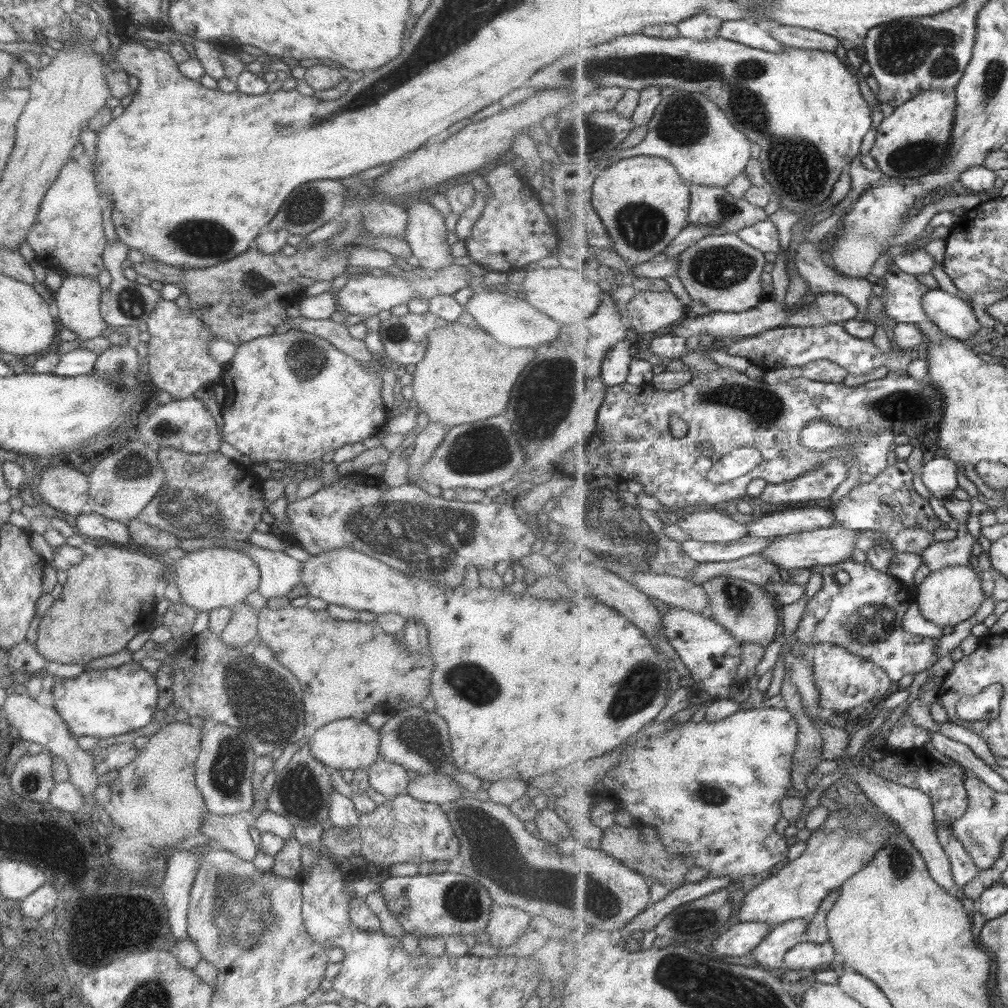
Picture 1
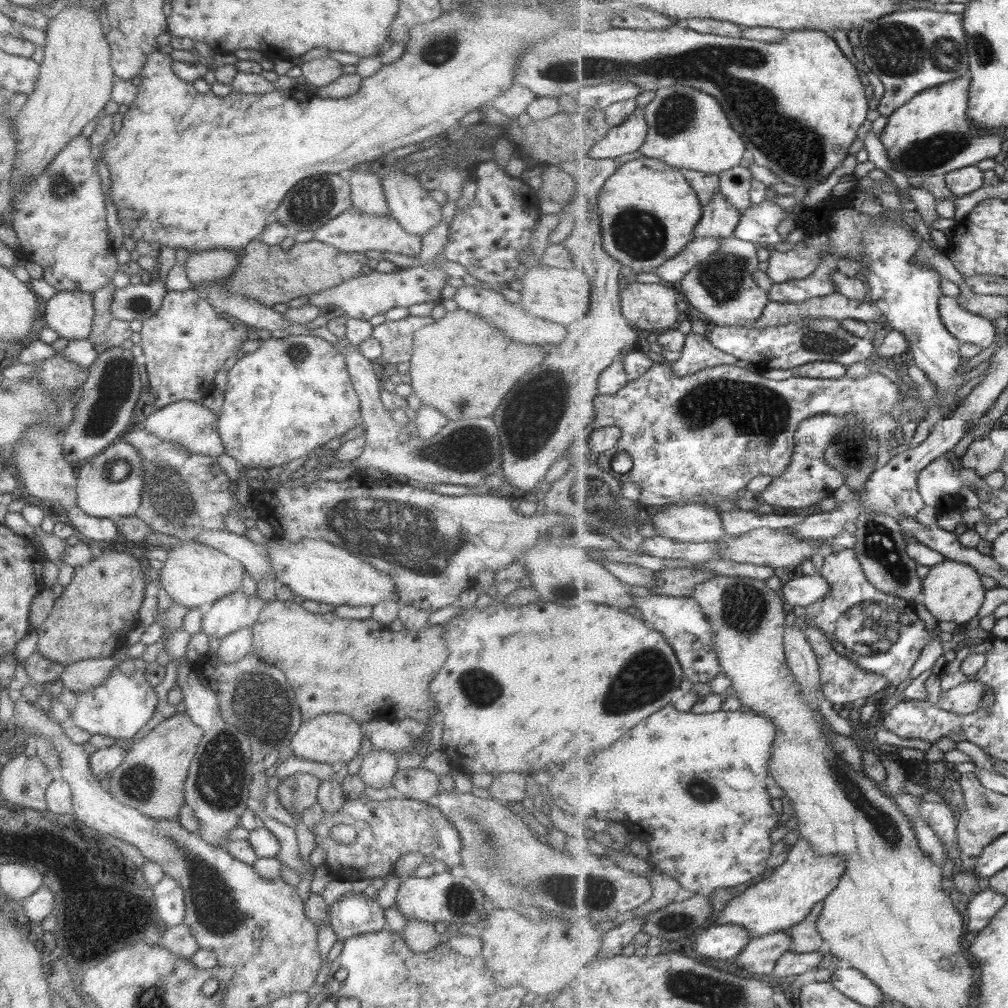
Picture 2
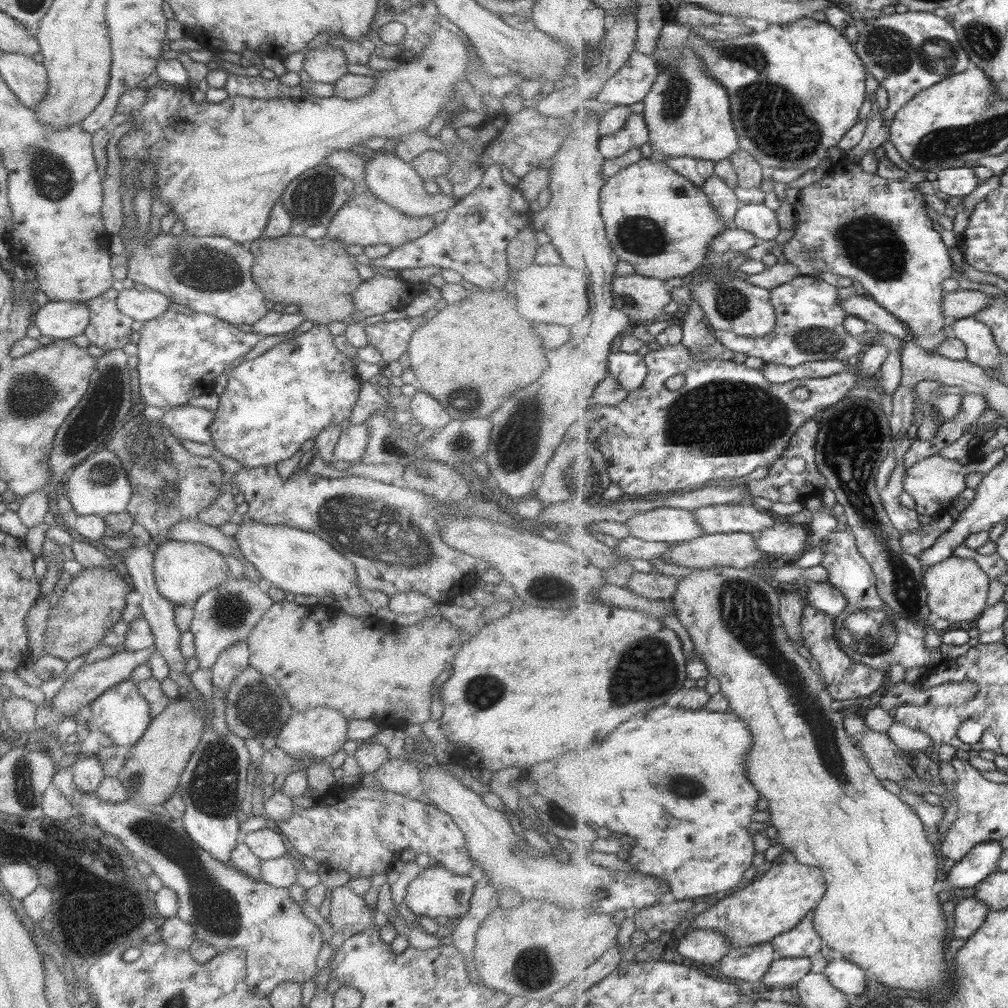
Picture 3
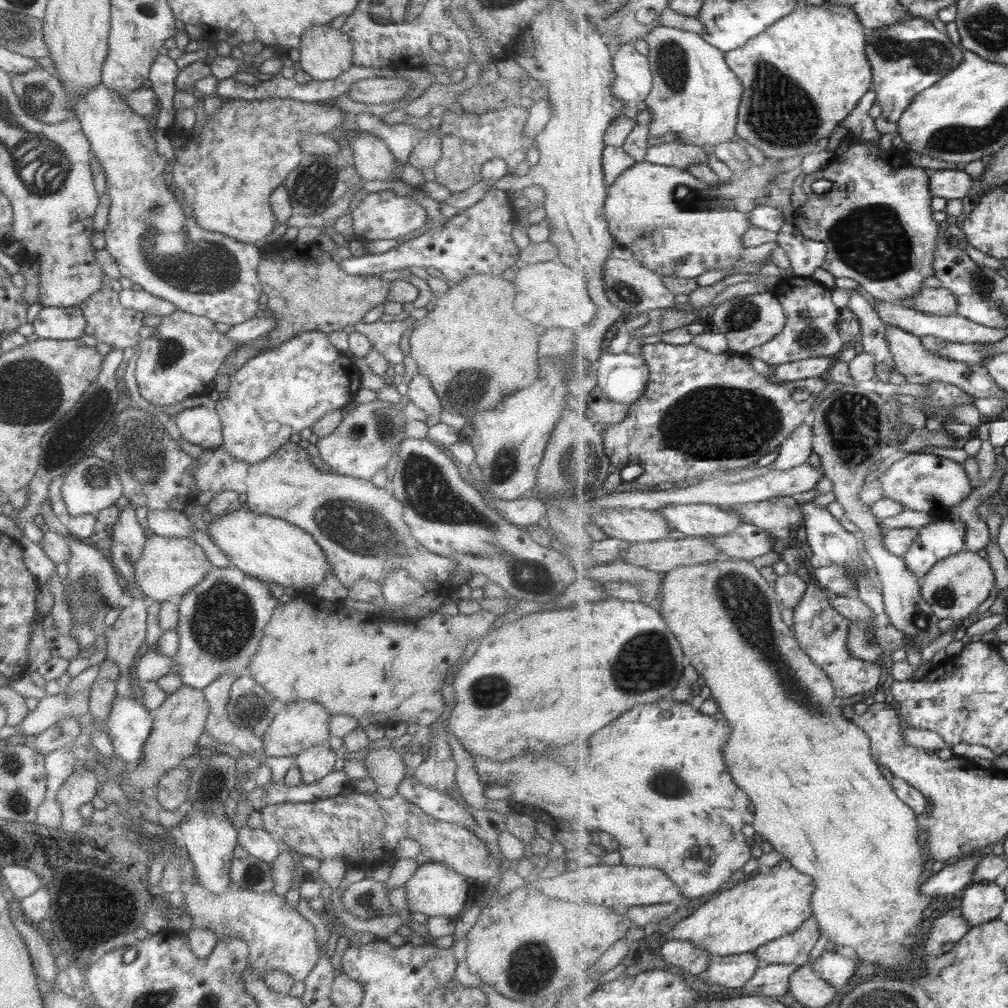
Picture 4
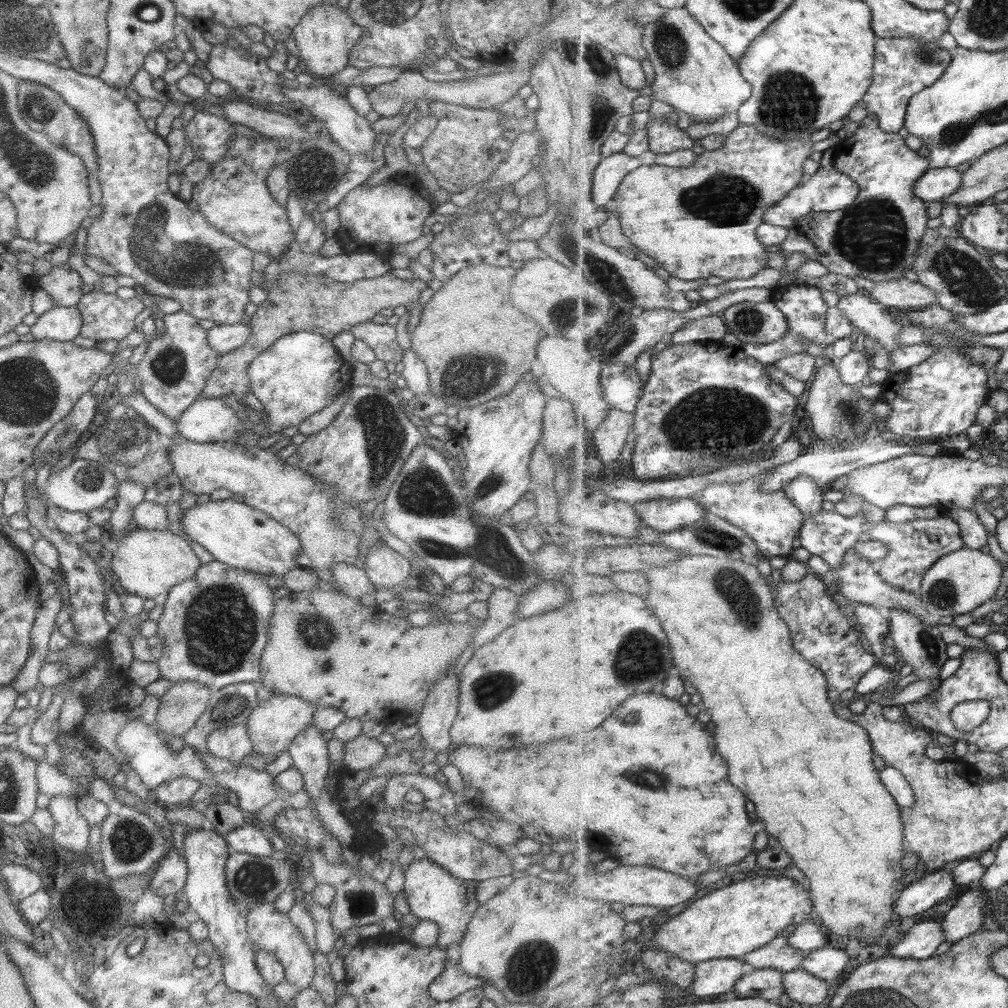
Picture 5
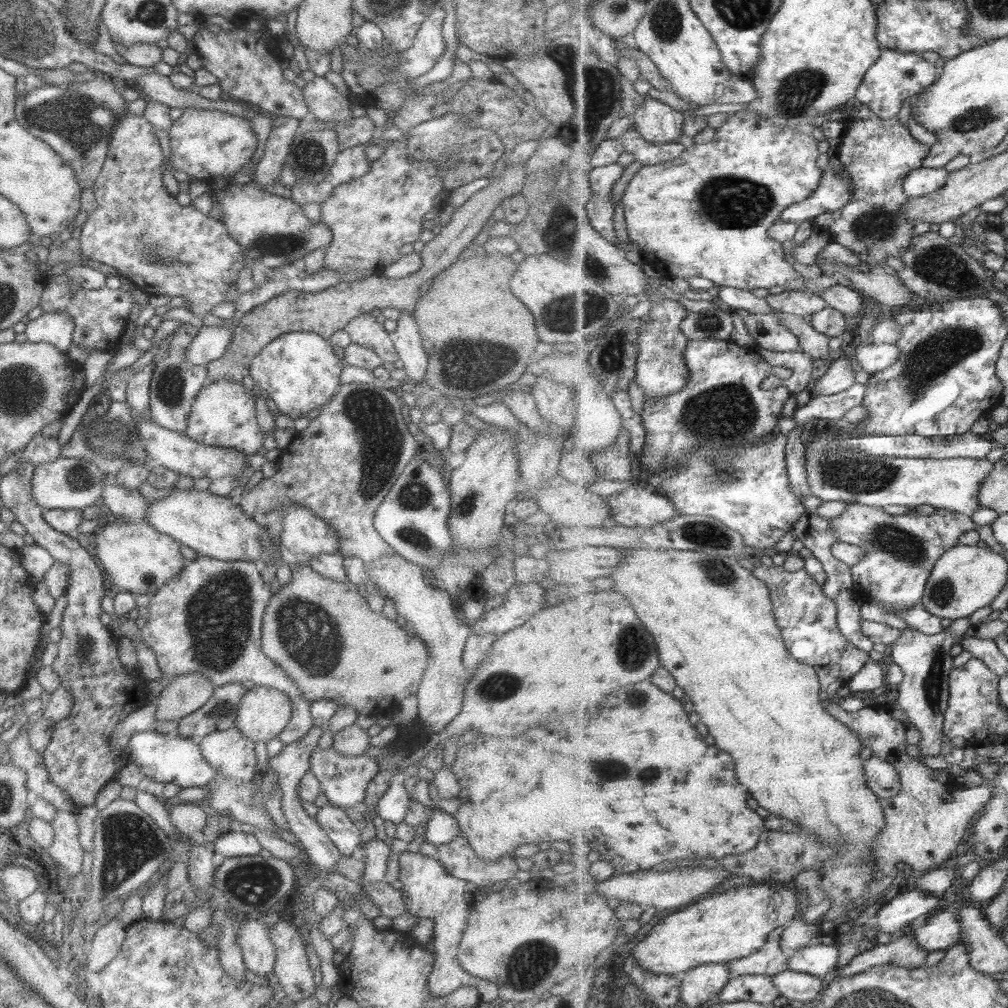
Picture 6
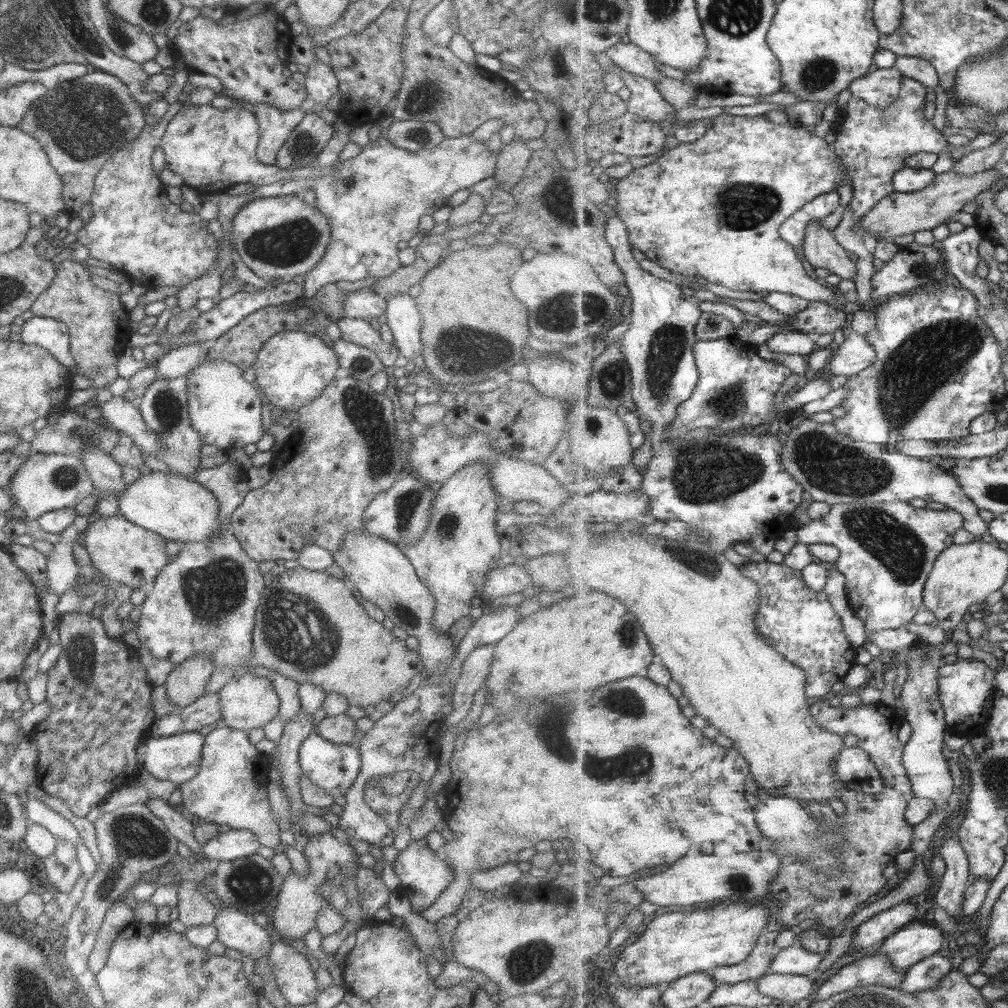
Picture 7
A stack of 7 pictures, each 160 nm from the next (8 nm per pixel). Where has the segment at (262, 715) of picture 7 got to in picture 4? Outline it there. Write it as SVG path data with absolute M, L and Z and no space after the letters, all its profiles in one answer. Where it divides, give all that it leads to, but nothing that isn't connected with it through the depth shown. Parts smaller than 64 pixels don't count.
M295 701L285 705L283 710L273 715L273 721L265 728L265 734L261 735L263 758L293 757L309 747L321 745L321 742L327 741L330 737L327 732L329 716L321 706L313 702Z

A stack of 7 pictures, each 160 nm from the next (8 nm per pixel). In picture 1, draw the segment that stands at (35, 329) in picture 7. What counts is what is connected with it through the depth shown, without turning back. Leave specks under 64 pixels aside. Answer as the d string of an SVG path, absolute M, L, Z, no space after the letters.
M62 278L61 286L53 291L56 304L53 312L59 328L75 332L75 340L89 340L99 336L106 327L98 307L101 291L96 278Z

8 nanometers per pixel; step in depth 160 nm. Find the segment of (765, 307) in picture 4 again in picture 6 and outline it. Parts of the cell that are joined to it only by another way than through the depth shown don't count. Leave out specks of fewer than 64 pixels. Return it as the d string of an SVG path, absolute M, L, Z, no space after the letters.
M740 313L749 334L757 346L773 352L799 352L802 344L799 337L786 327L775 314Z

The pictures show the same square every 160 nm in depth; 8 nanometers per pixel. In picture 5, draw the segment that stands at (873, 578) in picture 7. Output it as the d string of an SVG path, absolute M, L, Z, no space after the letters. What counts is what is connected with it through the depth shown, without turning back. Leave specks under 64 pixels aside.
M940 515L933 519L916 519L904 523L885 521L869 525L866 521L865 533L876 541L881 541L889 547L889 554L883 558L884 569L881 576L897 588L915 593L920 590L925 573L948 554L966 547L960 534L959 523L948 515Z

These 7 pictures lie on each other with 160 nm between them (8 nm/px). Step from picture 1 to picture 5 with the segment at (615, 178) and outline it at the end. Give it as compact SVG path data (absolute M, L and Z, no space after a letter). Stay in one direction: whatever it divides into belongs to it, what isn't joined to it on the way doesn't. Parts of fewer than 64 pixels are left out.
M740 123L727 137L723 148L719 150L706 150L698 155L698 161L687 168L673 168L670 166L661 166L657 164L641 165L637 170L630 172L625 176L619 185L617 194L613 197L613 202L608 206L608 211L616 211L619 214L620 224L623 233L632 241L632 244L640 249L645 255L654 259L663 266L666 271L673 277L685 281L693 281L698 278L707 279L710 276L717 276L723 281L731 280L751 280L763 270L769 268L767 261L767 246L757 239L757 230L762 223L765 223L765 212L773 206L777 206L796 186L801 182L803 176L803 162L809 160L813 141L810 139L803 140L779 140L778 138L769 138L761 134L752 124Z

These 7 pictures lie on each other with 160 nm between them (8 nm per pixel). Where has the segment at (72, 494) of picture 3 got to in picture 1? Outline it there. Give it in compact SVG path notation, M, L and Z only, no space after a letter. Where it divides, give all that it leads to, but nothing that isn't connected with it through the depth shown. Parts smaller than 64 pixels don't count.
M141 440L109 451L86 477L88 507L91 512L123 523L135 519L136 514L159 493L166 482L157 453L147 448Z

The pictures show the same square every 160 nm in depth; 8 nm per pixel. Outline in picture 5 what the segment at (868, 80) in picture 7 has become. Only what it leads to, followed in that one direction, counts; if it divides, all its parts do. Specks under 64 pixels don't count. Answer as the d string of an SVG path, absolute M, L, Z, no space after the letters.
M881 38L876 40L873 84L864 96L868 114L874 113L883 130L897 133L905 124L912 98L923 89L933 86L953 62L951 50L939 48L938 41L920 38Z

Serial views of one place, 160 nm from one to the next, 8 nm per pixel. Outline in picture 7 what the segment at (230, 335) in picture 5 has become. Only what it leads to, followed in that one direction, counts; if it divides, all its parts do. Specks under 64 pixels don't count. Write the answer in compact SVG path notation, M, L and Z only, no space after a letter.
M207 343L187 344L169 350L162 358L156 359L156 378L172 379L187 374L193 367L205 361Z

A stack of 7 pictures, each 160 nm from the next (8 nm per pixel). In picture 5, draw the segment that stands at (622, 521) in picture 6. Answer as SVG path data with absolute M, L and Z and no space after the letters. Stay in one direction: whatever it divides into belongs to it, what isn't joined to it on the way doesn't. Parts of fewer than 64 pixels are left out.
M690 498L668 500L657 499L634 505L644 524L660 533L681 530L705 520L711 515L699 502Z

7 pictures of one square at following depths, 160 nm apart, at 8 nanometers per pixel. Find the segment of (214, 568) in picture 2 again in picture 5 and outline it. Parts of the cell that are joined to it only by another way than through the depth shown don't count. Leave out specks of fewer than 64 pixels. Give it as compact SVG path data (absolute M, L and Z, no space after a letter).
M134 528L116 542L105 541L112 552L111 568L117 582L128 594L151 600L163 598L172 586L189 580L201 563L191 551L189 542L170 530L145 530Z

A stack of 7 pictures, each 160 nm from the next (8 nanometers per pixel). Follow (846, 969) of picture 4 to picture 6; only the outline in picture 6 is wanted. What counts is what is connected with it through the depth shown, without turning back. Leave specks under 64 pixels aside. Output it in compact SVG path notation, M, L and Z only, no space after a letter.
M824 939L818 945L809 946L791 954L789 970L824 979L837 970L837 962L839 962L837 944Z

